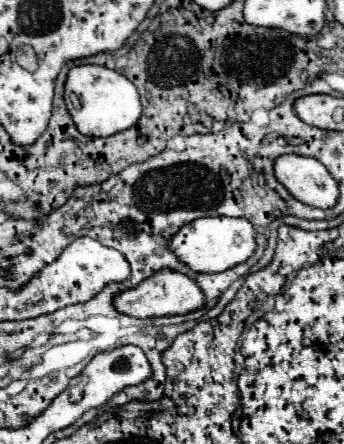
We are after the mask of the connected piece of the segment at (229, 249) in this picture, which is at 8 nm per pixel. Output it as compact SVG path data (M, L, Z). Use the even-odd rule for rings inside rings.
M204 217L192 223L186 223L172 239L170 251L194 273L222 273L232 269L234 265L246 261L254 249L256 229L246 219L230 219L230 217Z

